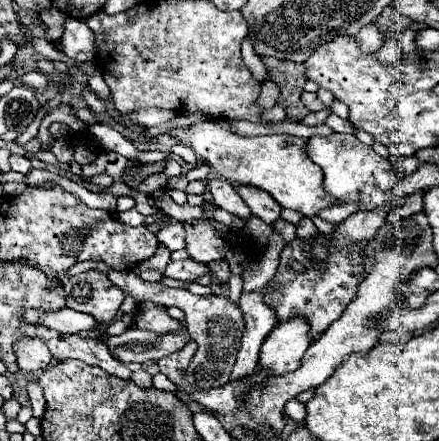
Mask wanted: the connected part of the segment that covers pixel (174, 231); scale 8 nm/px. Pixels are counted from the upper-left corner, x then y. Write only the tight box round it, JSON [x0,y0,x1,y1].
[156,221,186,251]

